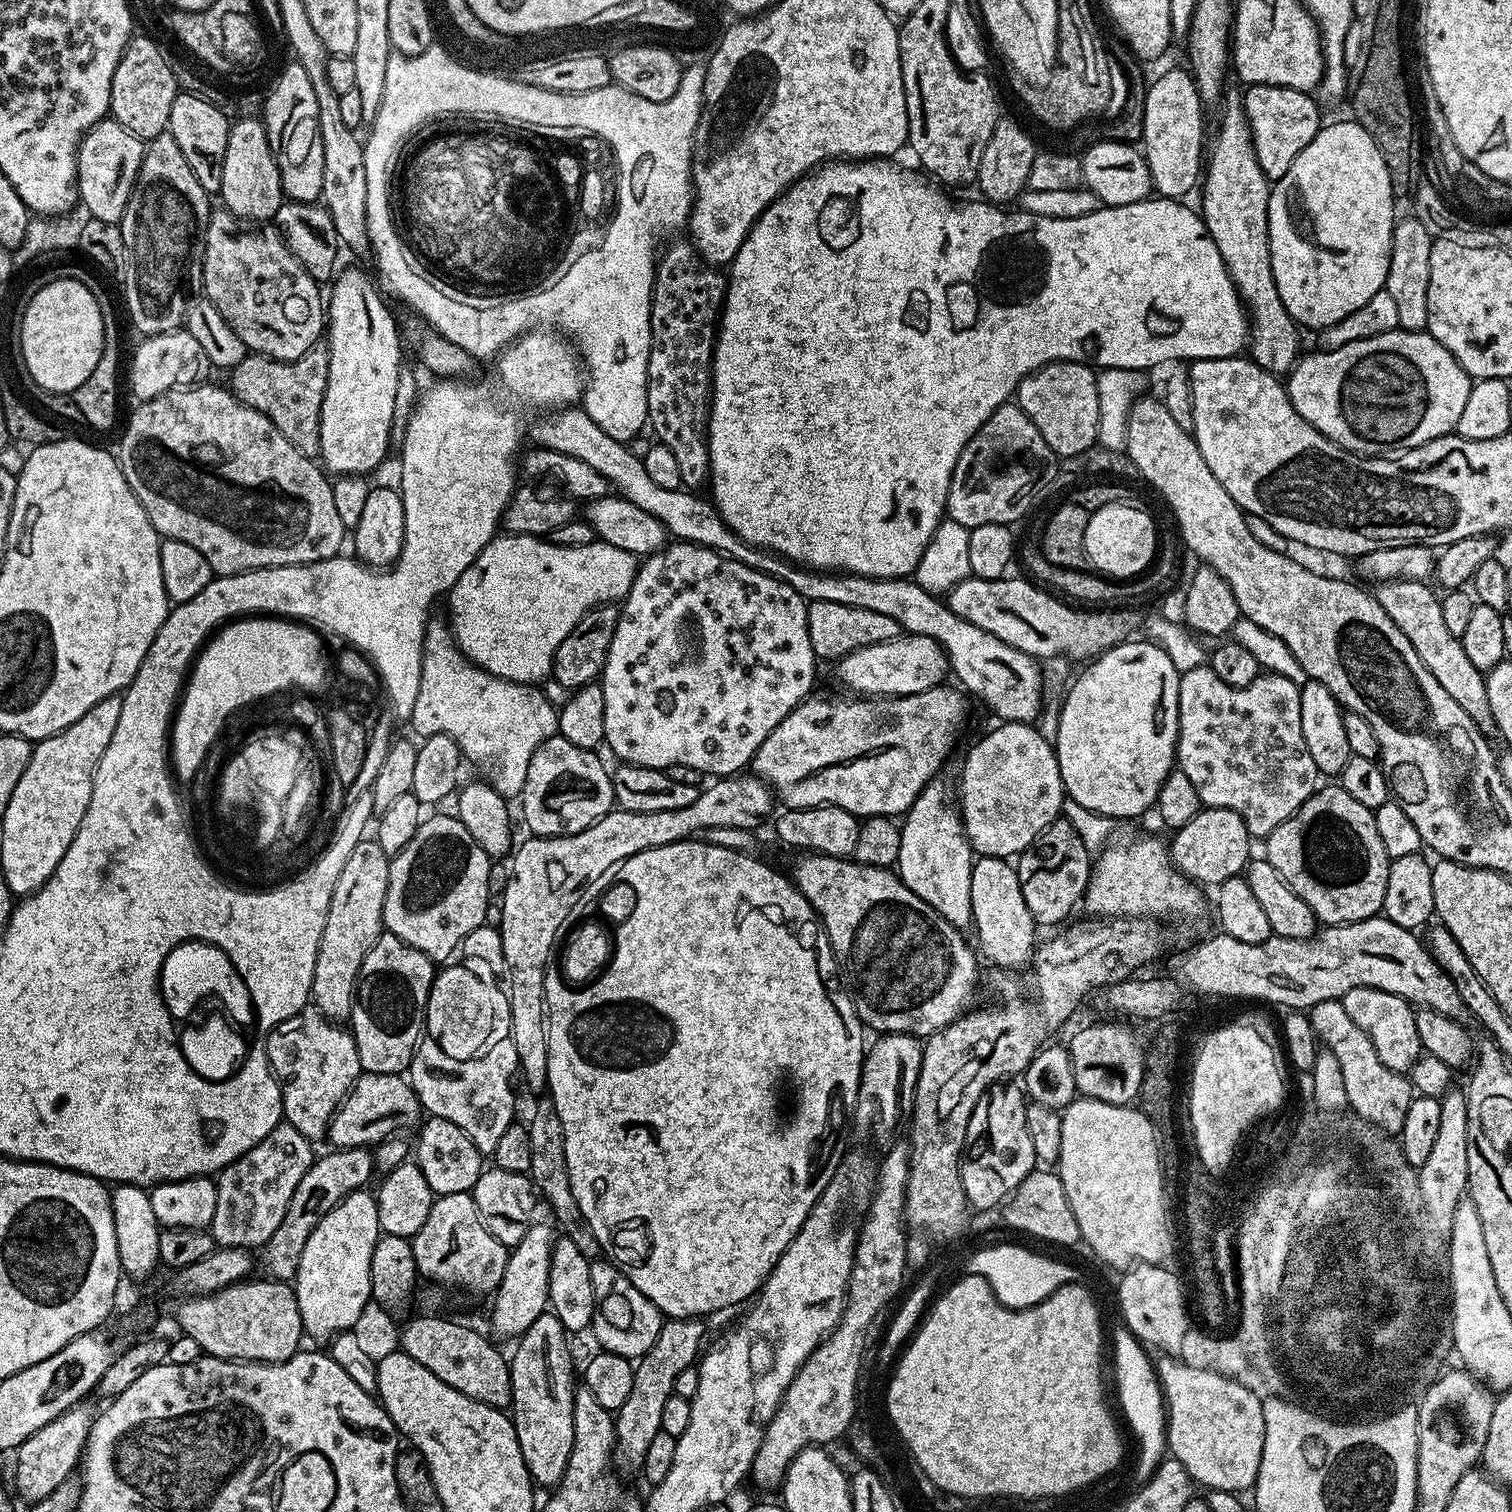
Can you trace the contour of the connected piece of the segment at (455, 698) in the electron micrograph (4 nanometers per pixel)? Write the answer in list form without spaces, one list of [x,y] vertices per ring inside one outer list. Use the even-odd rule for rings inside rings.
[[[432,618],[428,621],[424,635],[421,685],[418,686],[417,701],[414,702],[414,710],[408,720],[417,737],[444,733],[454,738],[458,742],[461,755],[467,761],[469,759],[490,768],[492,788],[504,799],[514,800],[524,791],[526,772],[529,770],[534,750],[559,733],[559,711],[541,690],[537,685],[512,683],[482,671],[479,665],[469,662],[456,647],[451,627],[445,621],[443,624],[442,621]]]

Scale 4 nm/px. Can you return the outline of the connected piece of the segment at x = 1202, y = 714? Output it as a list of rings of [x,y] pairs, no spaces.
[[[1211,666],[1190,669],[1180,677],[1180,737],[1176,740],[1176,764],[1190,778],[1201,805],[1234,810],[1234,814],[1246,822],[1249,837],[1266,838],[1316,793],[1318,773],[1306,747],[1306,738],[1302,738],[1300,689],[1299,683],[1276,672],[1256,676],[1250,686],[1241,688],[1226,686]]]

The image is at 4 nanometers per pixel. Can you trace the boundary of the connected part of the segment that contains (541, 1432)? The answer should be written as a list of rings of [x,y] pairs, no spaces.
[[[545,1310],[538,1318],[534,1318],[530,1330],[526,1330],[515,1341],[516,1353],[510,1356],[510,1417],[516,1425],[522,1458],[532,1480],[547,1490],[555,1489],[563,1478],[574,1446],[574,1402],[578,1376],[572,1373],[568,1339],[569,1333],[554,1311]]]

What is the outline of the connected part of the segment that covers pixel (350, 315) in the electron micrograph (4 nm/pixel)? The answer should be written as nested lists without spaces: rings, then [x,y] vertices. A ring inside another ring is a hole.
[[[356,268],[342,272],[331,285],[332,297],[329,295],[326,300],[328,381],[326,394],[322,398],[318,456],[329,473],[336,476],[364,476],[374,471],[388,452],[392,419],[396,416],[396,391],[400,388],[402,332],[401,329],[400,332],[396,329],[396,320],[392,317],[391,310],[384,305],[383,298],[376,293],[375,286]]]

